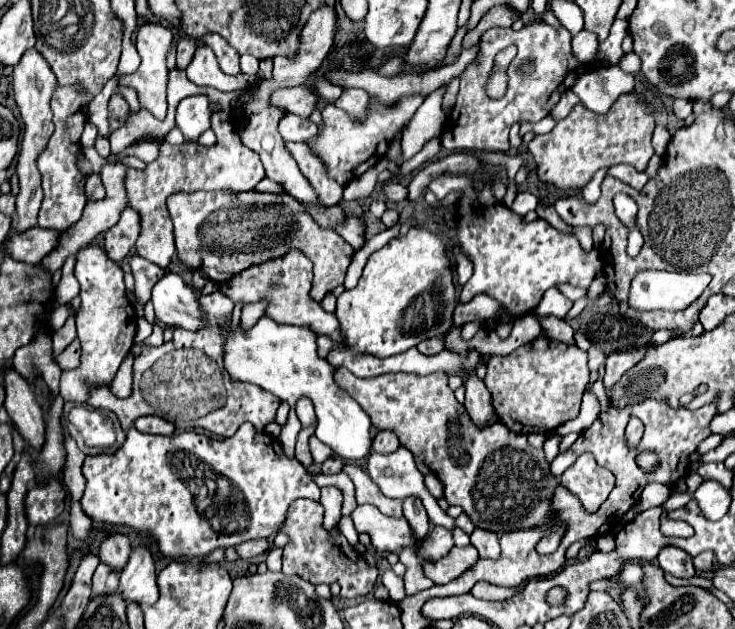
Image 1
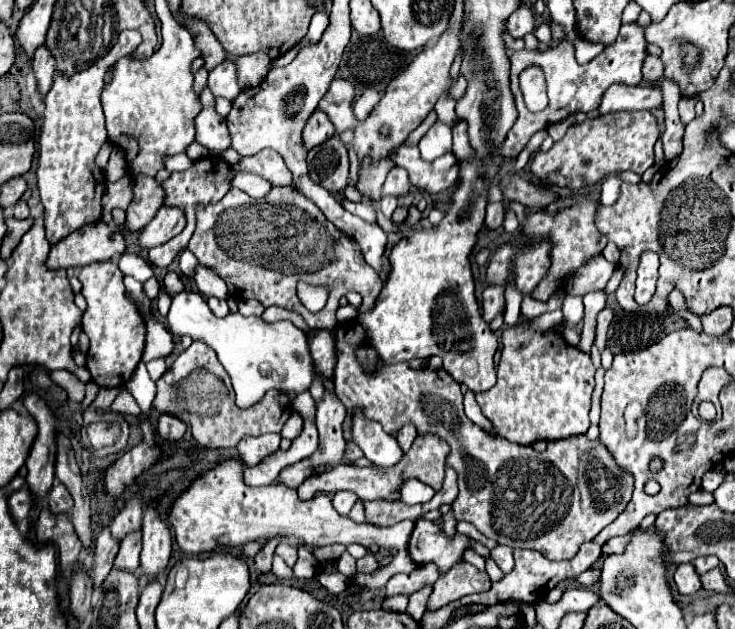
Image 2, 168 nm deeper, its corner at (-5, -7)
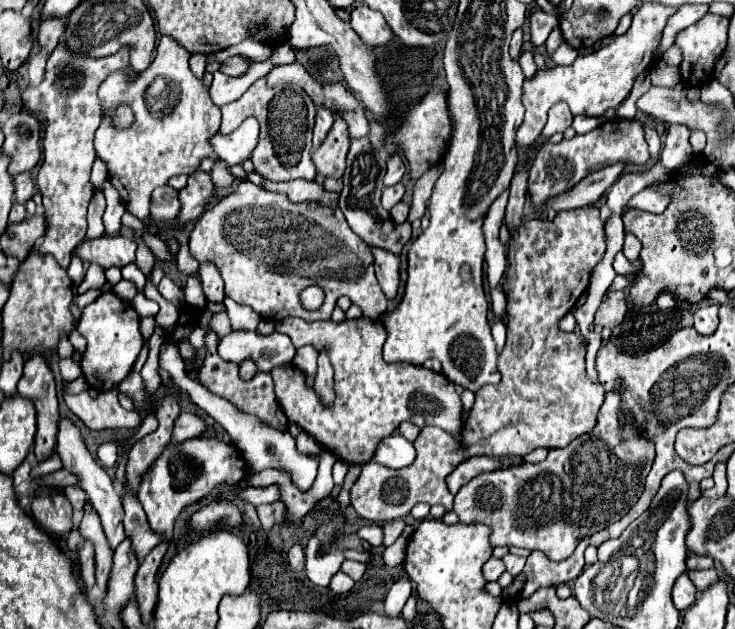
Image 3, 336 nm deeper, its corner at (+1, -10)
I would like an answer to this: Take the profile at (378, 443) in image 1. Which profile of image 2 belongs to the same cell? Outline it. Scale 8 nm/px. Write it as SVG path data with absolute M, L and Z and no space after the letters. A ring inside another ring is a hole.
M404 425L398 433L396 433L396 439L398 439L398 443L402 445L402 449L404 451L408 451L410 447L412 447L412 443L414 443L414 439L416 439L416 435L418 435L418 431L416 431L416 425Z

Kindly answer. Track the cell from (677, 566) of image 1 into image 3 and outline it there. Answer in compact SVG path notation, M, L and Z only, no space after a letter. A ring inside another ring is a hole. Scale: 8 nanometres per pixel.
M684 572L676 584L674 584L674 590L672 590L672 598L674 598L674 606L678 610L686 610L694 604L696 600L696 586L692 584L692 580L688 578L688 574Z

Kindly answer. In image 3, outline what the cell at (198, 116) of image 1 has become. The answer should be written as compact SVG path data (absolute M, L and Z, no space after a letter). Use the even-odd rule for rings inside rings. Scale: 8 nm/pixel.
M254 118L242 122L240 128L236 128L230 136L218 132L218 136L212 136L210 140L216 156L228 162L230 166L248 160L256 142L258 142L258 122Z

